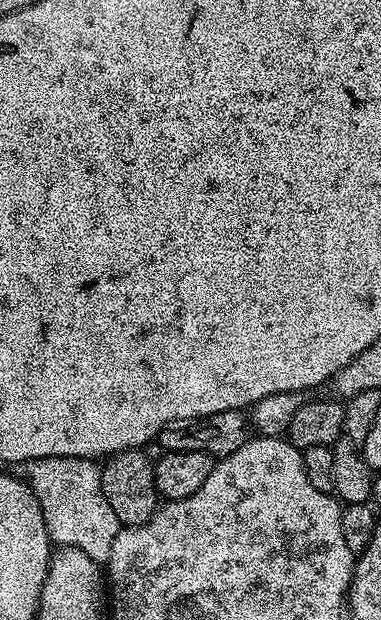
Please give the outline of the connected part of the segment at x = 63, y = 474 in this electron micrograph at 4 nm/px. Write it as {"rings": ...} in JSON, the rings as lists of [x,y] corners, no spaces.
{"rings":[[[54,456],[23,463],[22,477],[42,508],[48,535],[57,547],[73,546],[90,556],[90,560],[104,564],[114,548],[114,536],[122,529],[114,508],[106,504],[102,492],[100,466],[90,458]]]}

